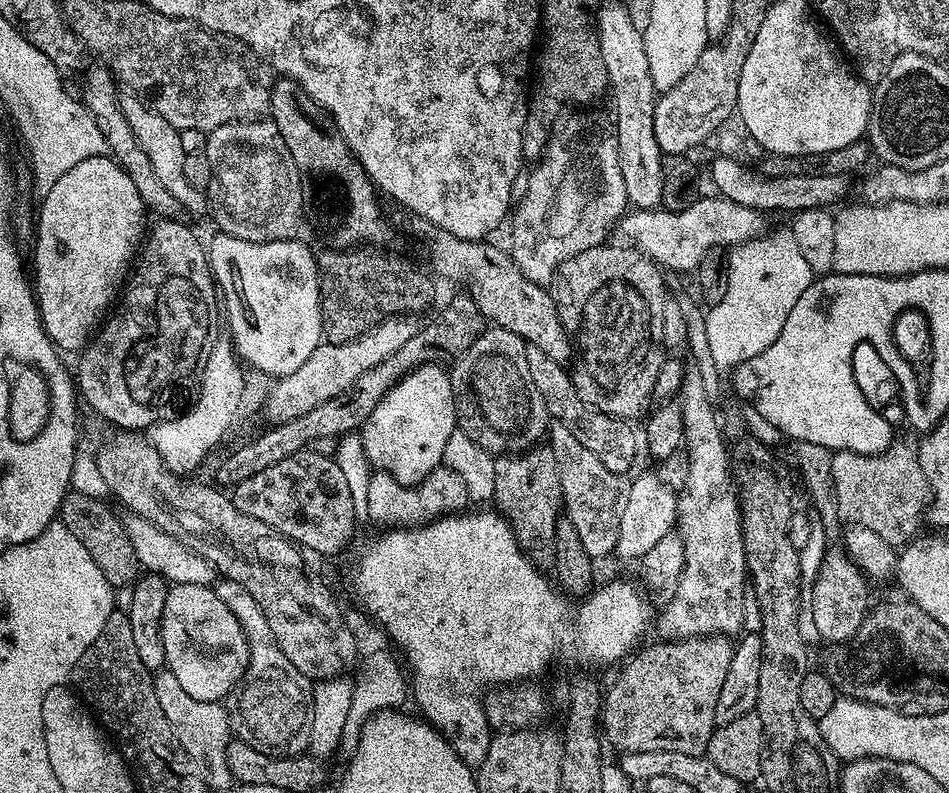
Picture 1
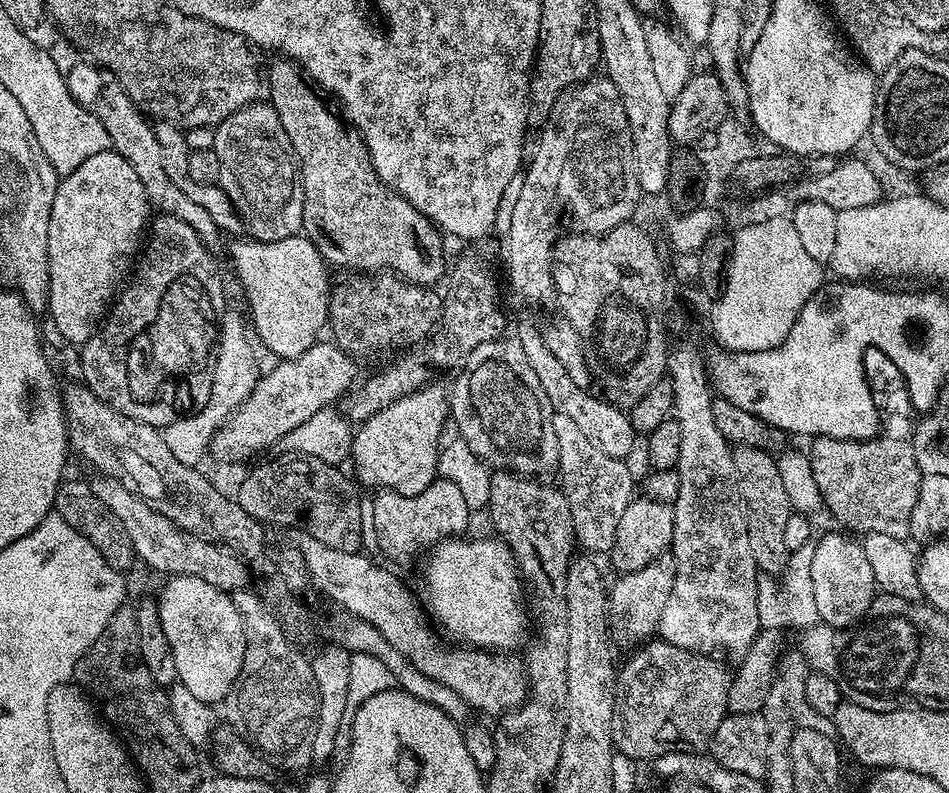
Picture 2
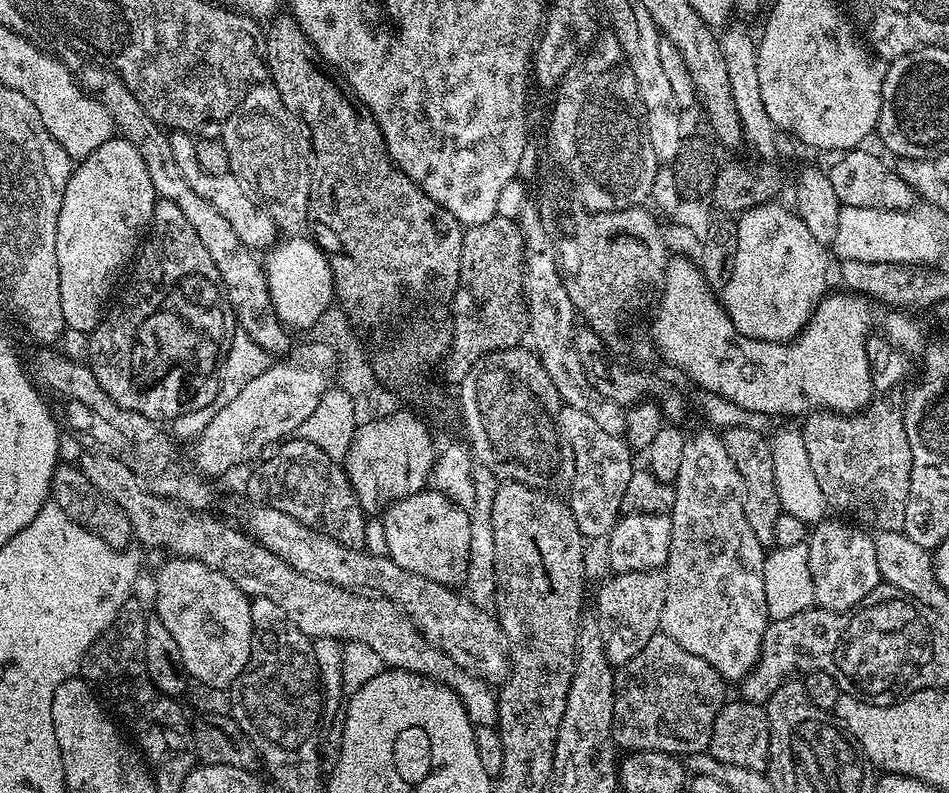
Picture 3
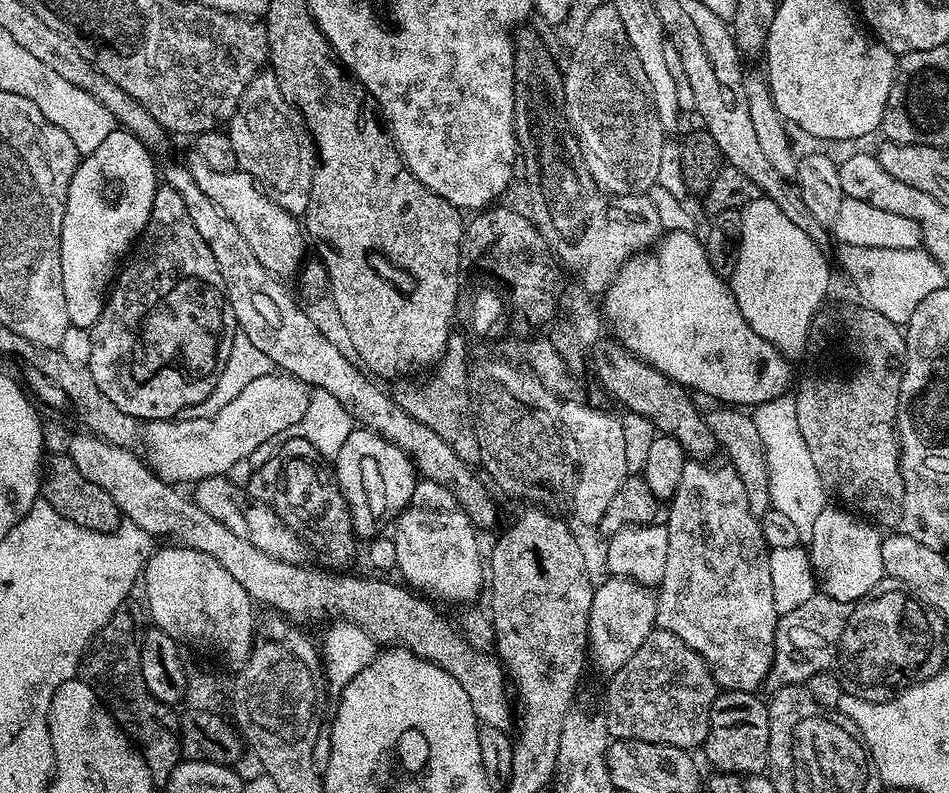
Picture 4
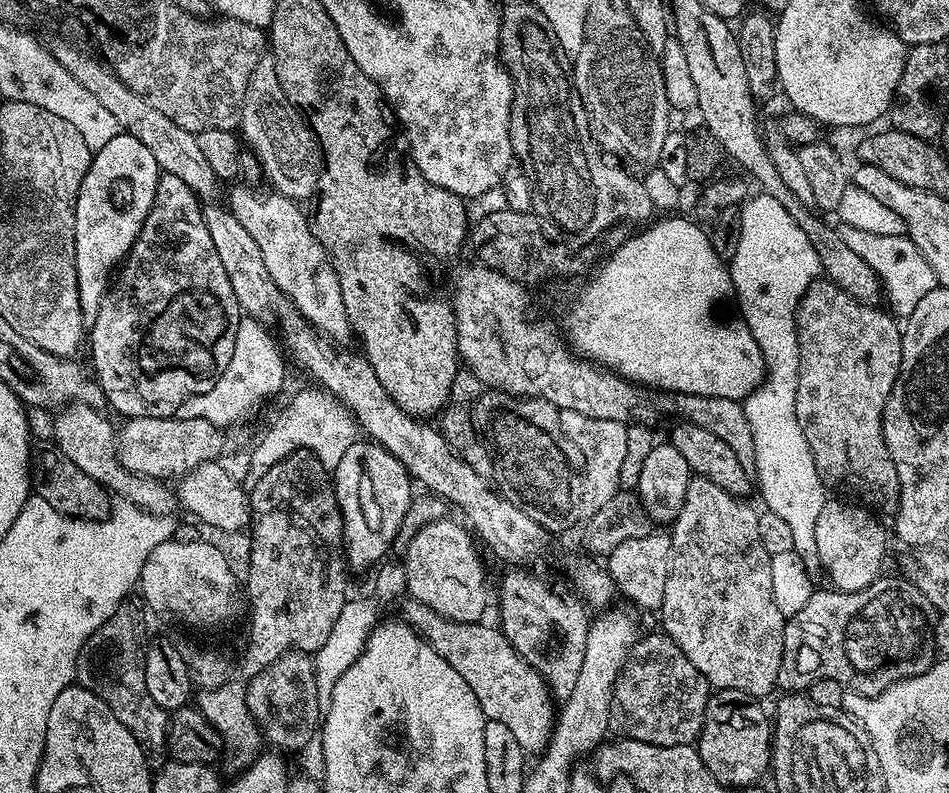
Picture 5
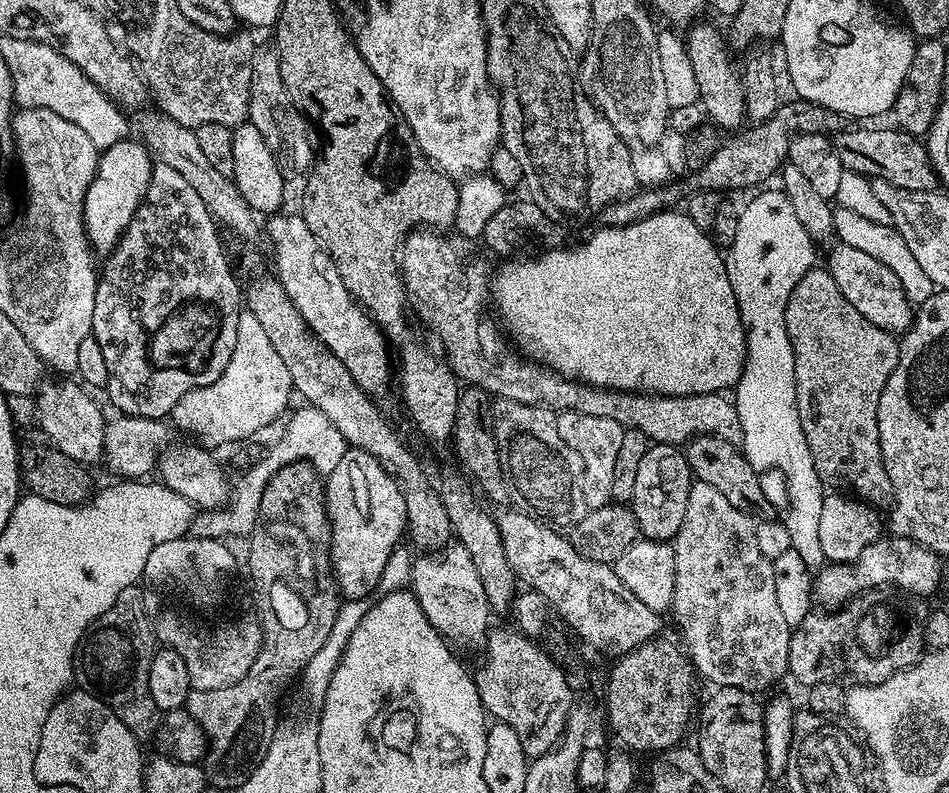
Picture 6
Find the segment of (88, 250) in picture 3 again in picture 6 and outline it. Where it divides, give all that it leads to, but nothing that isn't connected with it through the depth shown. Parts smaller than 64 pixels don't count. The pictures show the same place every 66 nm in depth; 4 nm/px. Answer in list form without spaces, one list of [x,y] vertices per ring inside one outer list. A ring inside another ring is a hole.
[[[125,138],[100,152],[100,165],[96,168],[96,177],[92,179],[90,190],[86,190],[84,203],[84,228],[88,231],[89,244],[97,253],[111,253],[126,226],[130,226],[144,200],[153,163],[148,149],[136,138]]]

